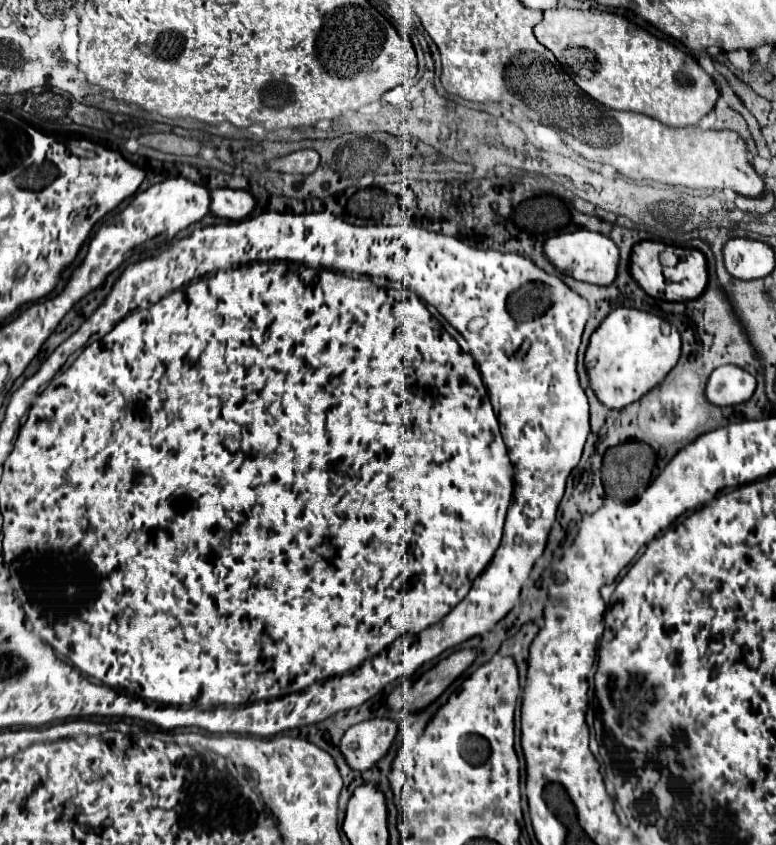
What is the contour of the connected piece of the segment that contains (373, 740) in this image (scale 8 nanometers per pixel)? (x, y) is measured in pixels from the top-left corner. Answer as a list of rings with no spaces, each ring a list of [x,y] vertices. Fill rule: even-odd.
[[[368,719],[352,725],[340,743],[340,751],[354,771],[370,769],[378,759],[386,755],[398,735],[398,723],[394,719]],[[348,743],[358,743],[358,749],[348,749]]]

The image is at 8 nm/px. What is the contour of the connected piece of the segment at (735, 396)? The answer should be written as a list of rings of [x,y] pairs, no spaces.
[[[722,365],[712,371],[704,397],[708,403],[716,407],[728,407],[728,405],[738,405],[744,403],[752,397],[756,389],[756,379],[742,371],[736,365]]]

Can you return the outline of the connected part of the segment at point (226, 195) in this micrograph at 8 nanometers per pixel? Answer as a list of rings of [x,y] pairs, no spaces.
[[[214,189],[210,191],[210,213],[224,219],[244,219],[254,209],[254,197],[248,191]]]

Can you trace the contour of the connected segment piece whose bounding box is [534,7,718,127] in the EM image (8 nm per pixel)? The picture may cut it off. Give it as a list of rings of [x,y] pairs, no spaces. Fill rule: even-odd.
[[[556,7],[544,11],[544,19],[534,27],[534,37],[554,53],[562,69],[574,79],[574,83],[592,95],[598,103],[616,111],[644,113],[668,127],[696,125],[706,113],[710,113],[718,99],[718,87],[712,77],[696,63],[696,59],[672,43],[650,35],[646,29],[634,25],[622,15],[606,11],[580,11],[570,7]]]

